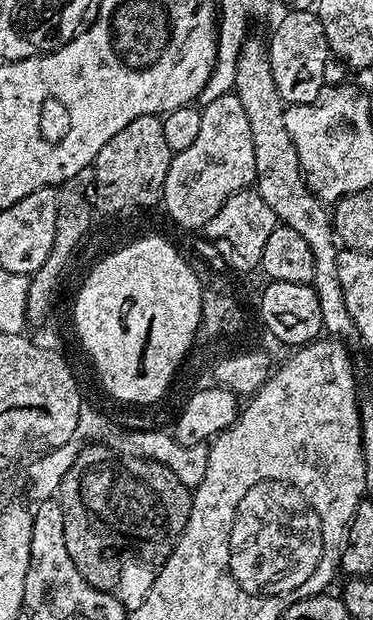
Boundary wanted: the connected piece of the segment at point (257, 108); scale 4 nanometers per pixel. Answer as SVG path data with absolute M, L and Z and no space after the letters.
M254 35L247 38L237 55L234 85L235 95L246 110L246 119L250 123L250 139L254 139L255 191L262 195L270 211L274 211L279 224L298 231L298 235L310 243L310 255L314 255L314 279L310 284L322 307L323 332L332 339L355 338L356 324L350 311L346 311L342 283L338 280L338 238L332 215L329 206L316 198L304 181L294 139L290 139L290 131L286 131L286 106L282 95L278 95L278 87L274 87L274 71L270 71L268 46Z

